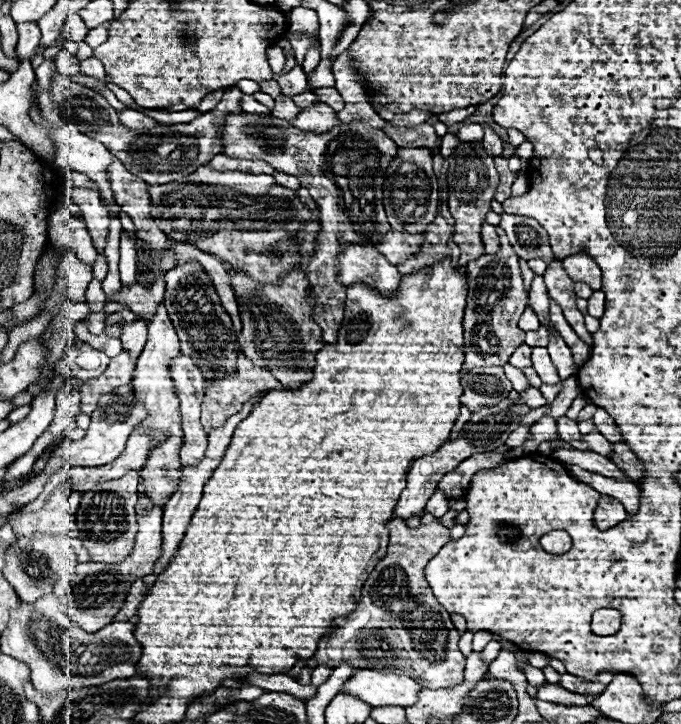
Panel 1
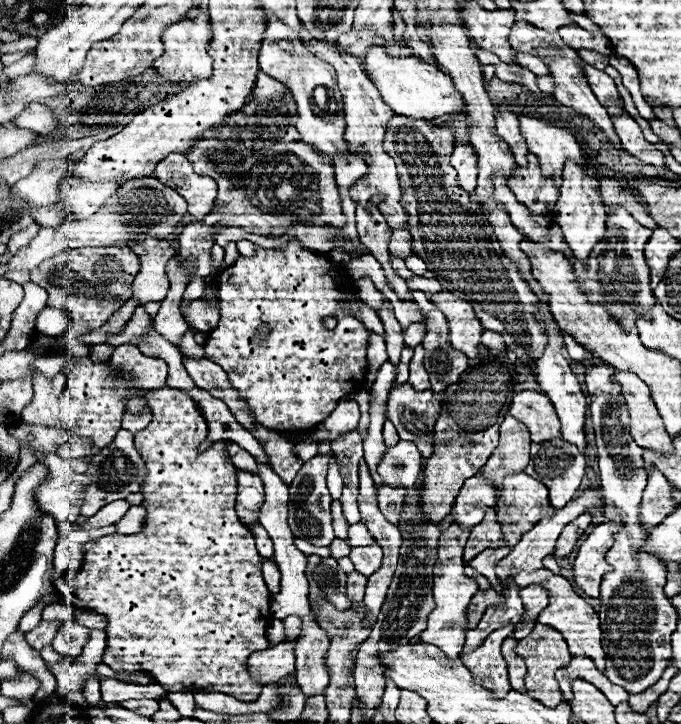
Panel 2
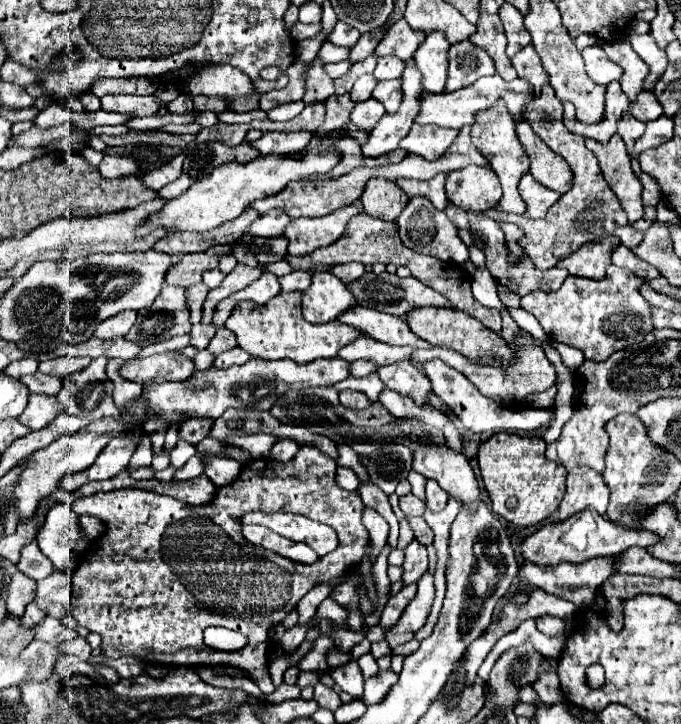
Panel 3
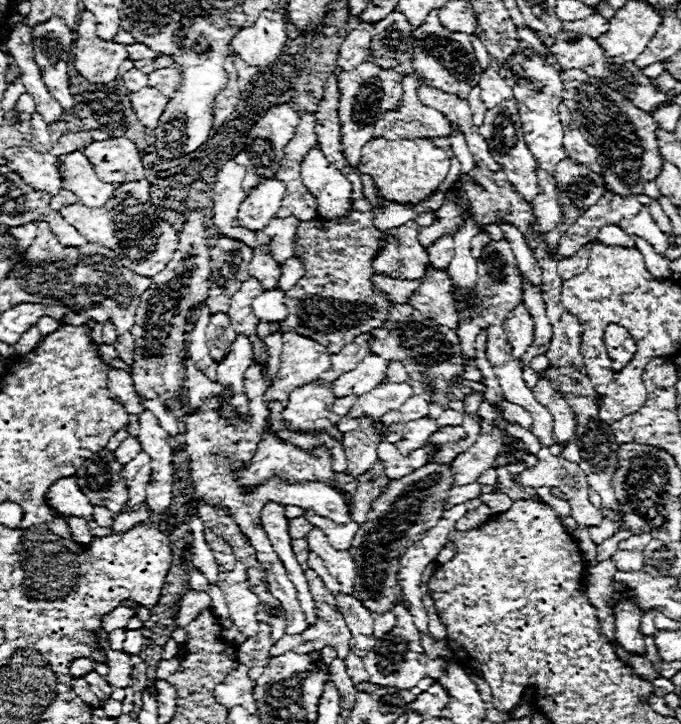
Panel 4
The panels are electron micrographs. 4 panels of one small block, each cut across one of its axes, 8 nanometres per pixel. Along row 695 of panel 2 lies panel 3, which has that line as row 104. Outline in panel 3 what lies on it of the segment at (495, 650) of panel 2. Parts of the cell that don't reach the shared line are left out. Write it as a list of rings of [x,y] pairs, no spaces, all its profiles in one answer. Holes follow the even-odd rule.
[[[496,100],[496,104],[492,108],[488,108],[484,114],[476,114],[476,122],[472,124],[472,142],[474,146],[488,158],[490,168],[496,172],[496,176],[502,182],[502,200],[500,200],[500,210],[504,212],[516,212],[516,214],[524,214],[524,200],[518,194],[518,180],[528,172],[528,164],[530,158],[524,150],[524,146],[520,144],[518,136],[516,136],[516,122],[510,116],[504,100]]]

